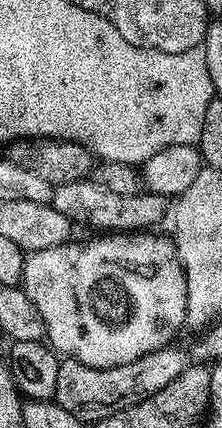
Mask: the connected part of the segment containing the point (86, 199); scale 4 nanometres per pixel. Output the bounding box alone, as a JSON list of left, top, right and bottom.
[50,181,169,233]

